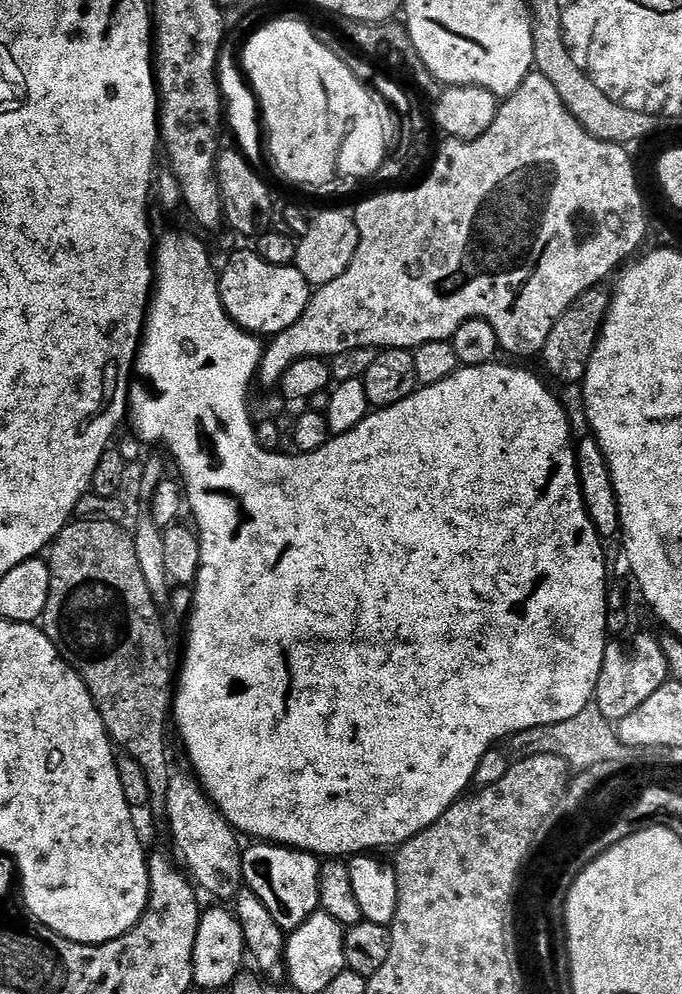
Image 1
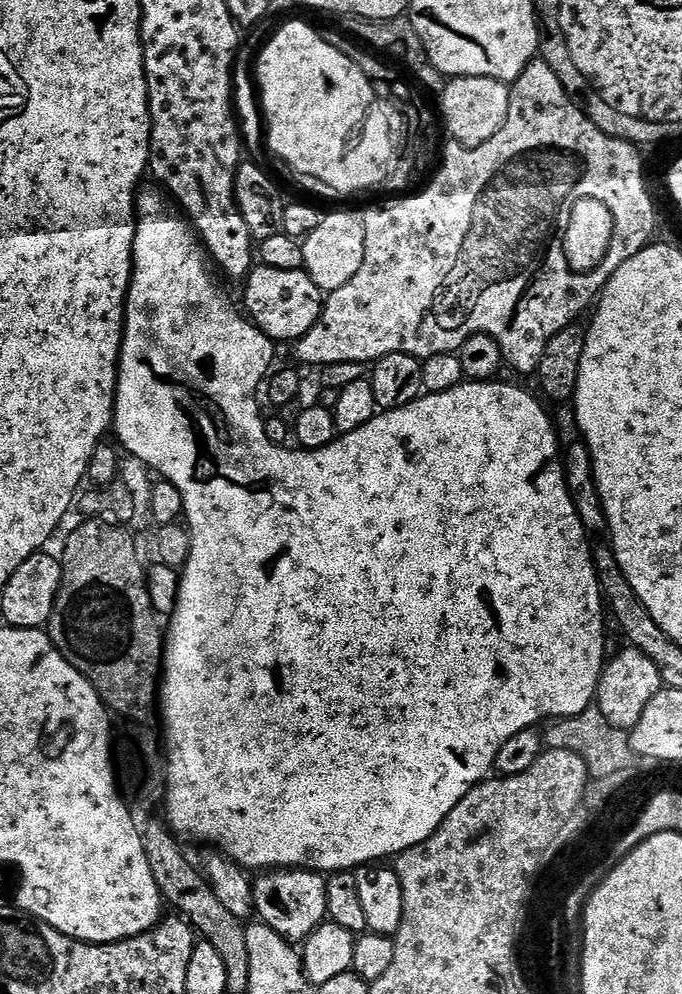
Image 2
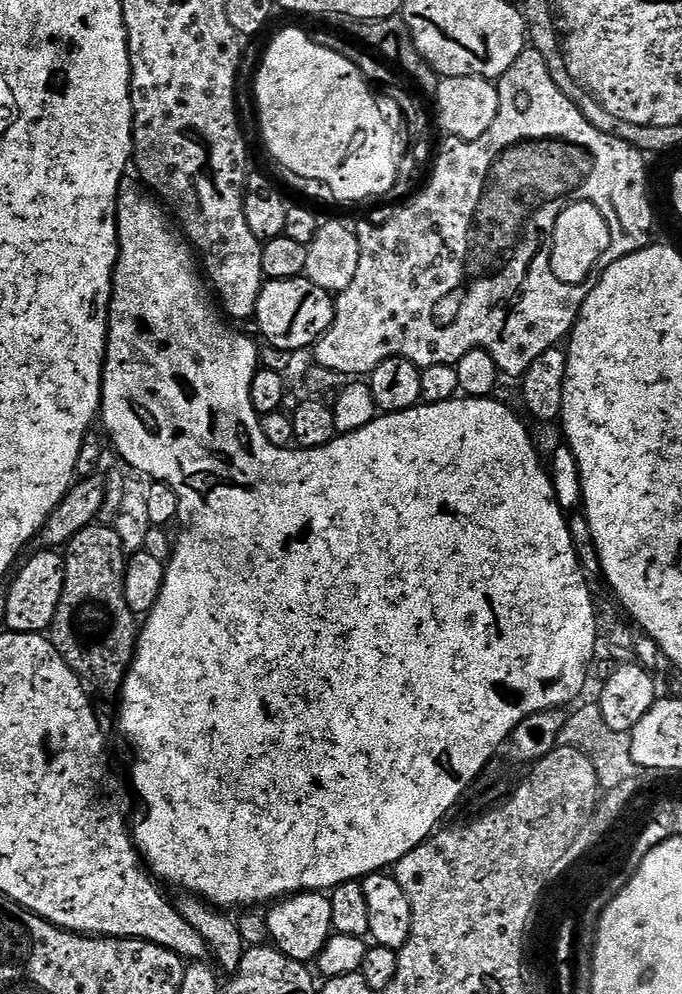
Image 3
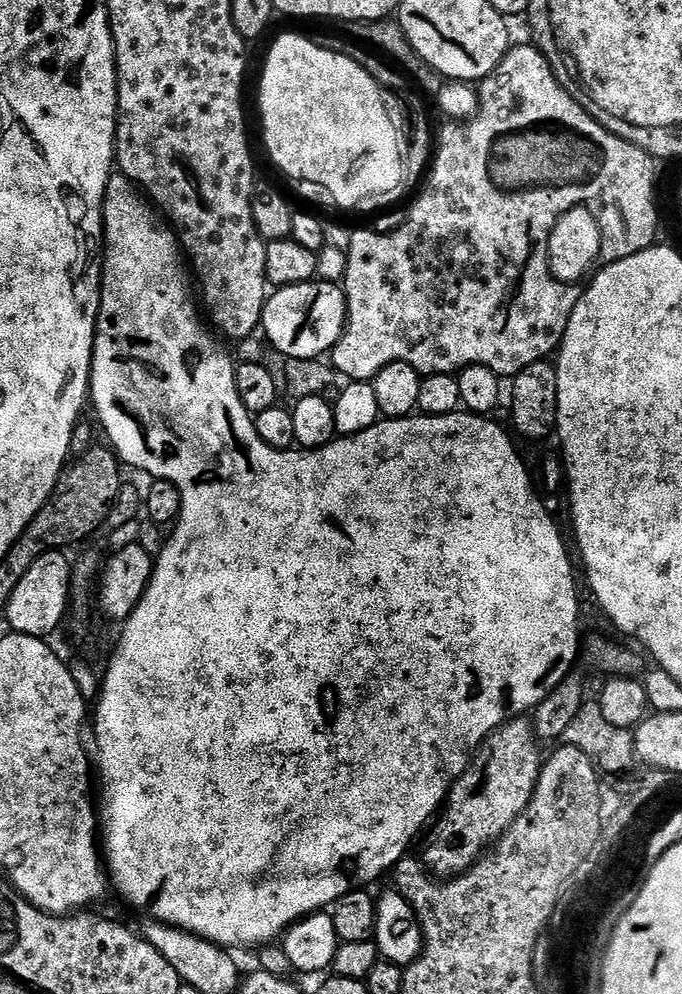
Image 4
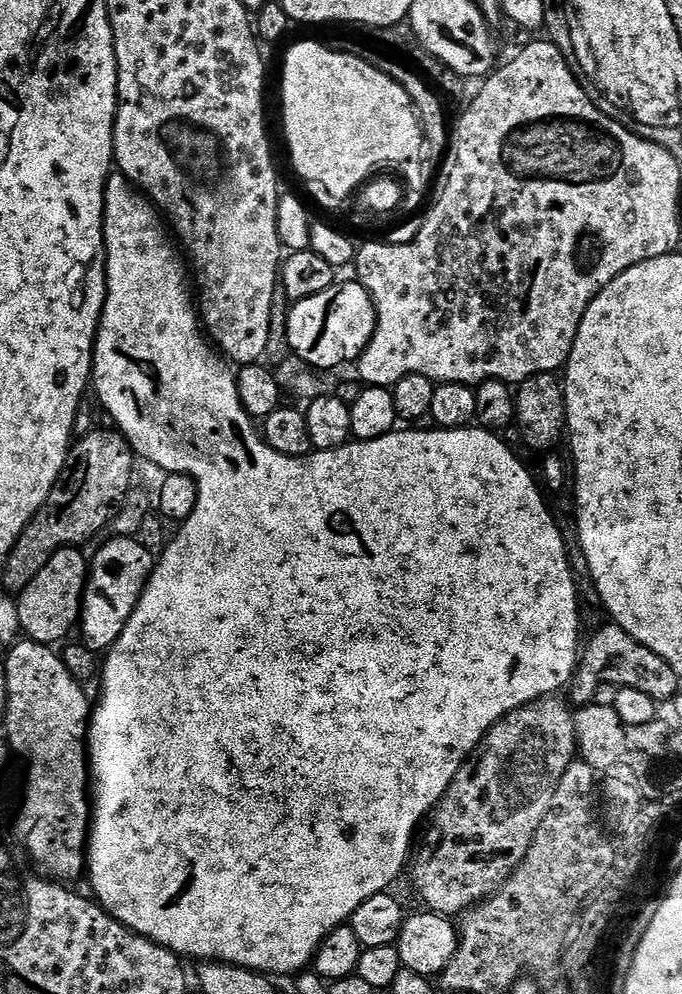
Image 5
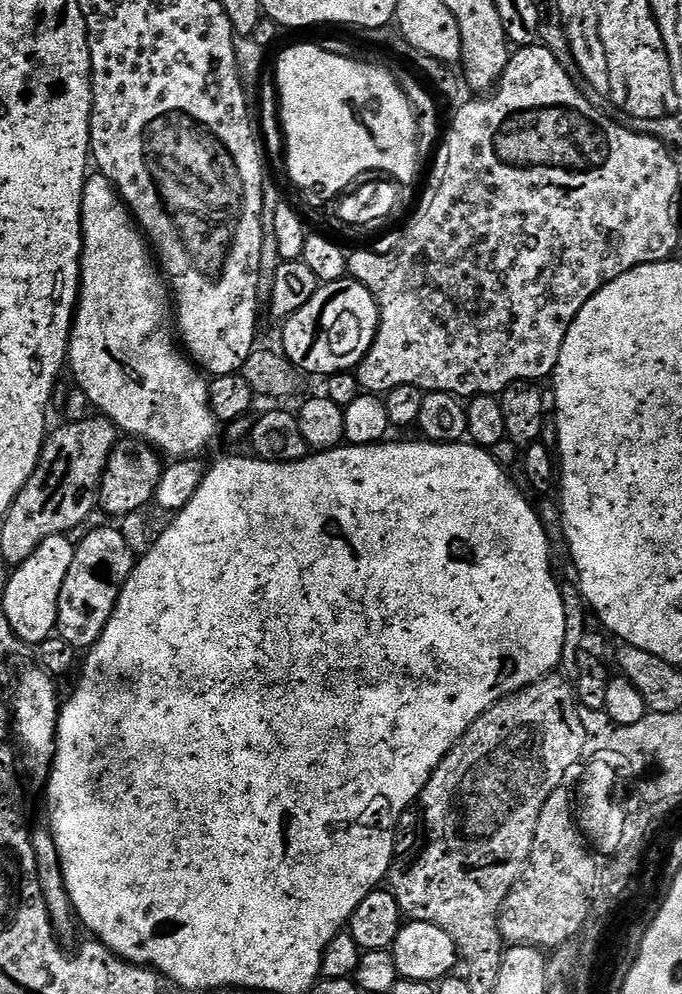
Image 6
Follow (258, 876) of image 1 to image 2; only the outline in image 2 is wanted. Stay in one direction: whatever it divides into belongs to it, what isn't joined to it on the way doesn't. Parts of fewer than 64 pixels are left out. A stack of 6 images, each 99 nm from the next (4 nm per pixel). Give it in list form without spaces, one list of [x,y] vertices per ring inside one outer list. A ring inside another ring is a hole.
[[[276,870],[271,874],[260,874],[252,885],[255,915],[278,935],[287,940],[289,944],[296,946],[308,939],[314,930],[318,930],[325,923],[328,916],[328,885],[325,877],[316,872],[303,870]]]

